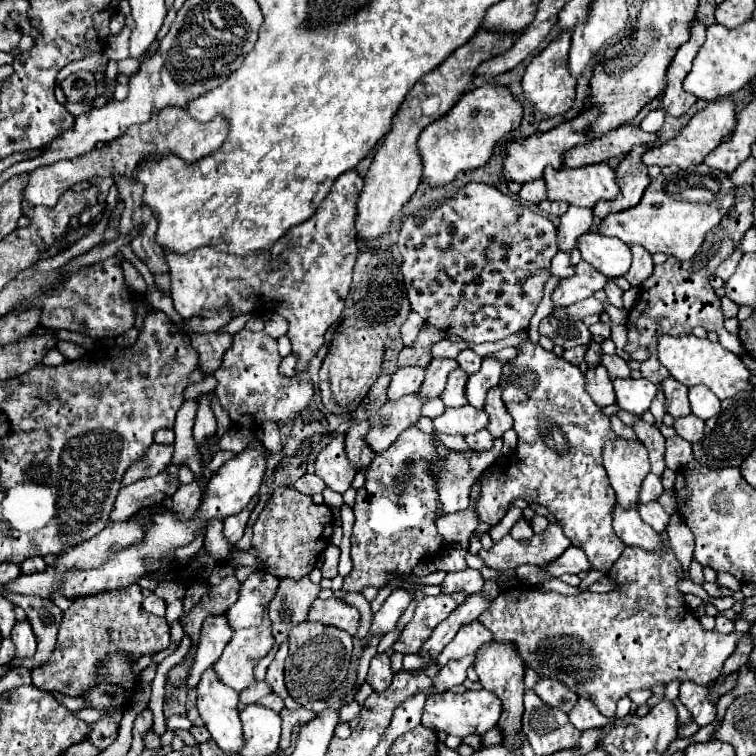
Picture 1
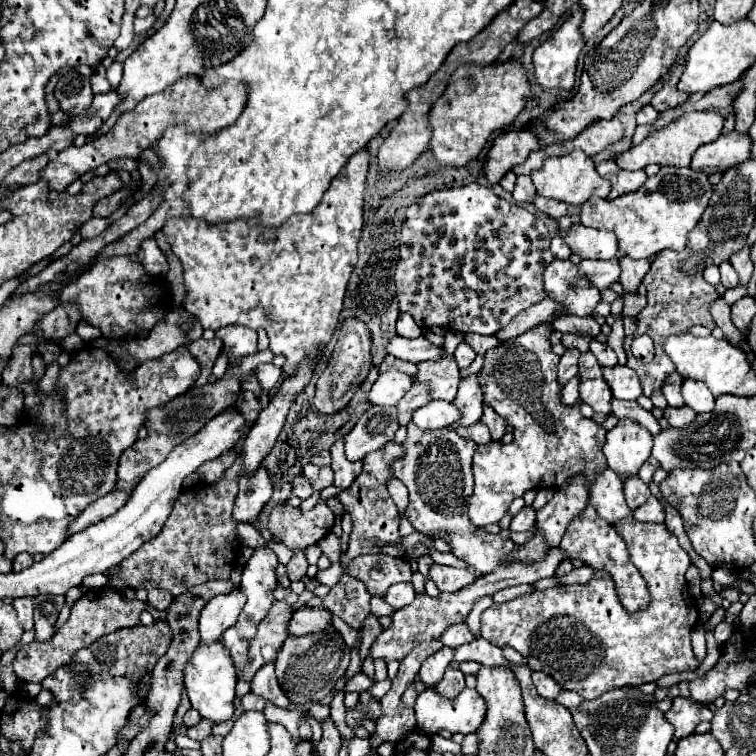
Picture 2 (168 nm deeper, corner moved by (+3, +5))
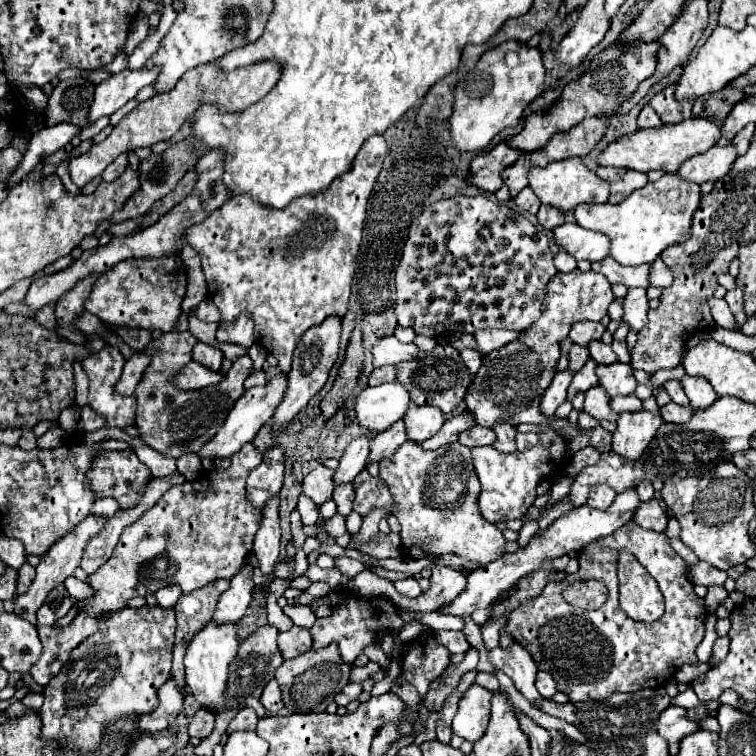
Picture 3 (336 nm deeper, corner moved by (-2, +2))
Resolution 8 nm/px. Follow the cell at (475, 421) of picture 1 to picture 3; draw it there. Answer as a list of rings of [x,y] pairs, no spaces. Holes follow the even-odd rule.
[[[410,405],[404,415],[408,439],[426,441],[444,425],[444,413],[434,405]]]

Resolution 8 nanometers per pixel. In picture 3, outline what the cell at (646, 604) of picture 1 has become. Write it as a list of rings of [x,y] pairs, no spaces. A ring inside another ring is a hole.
[[[630,521],[610,537],[586,545],[580,555],[580,571],[570,575],[566,581],[548,583],[538,597],[516,607],[508,615],[500,635],[510,635],[516,643],[528,649],[538,669],[548,671],[558,683],[558,689],[566,693],[572,703],[602,701],[616,691],[630,693],[652,687],[652,679],[666,681],[682,665],[698,663],[696,647],[704,639],[706,615],[704,599],[694,593],[694,585],[686,577],[686,561],[670,547],[668,535],[646,531]],[[610,547],[630,551],[656,579],[666,601],[666,611],[658,621],[638,623],[620,609],[616,559]],[[580,579],[594,579],[606,585],[608,599],[600,609],[586,611],[564,601],[562,591],[568,583]]]

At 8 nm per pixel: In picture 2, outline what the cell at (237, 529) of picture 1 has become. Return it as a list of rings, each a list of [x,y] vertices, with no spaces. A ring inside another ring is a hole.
[[[259,466],[251,476],[239,478],[239,494],[235,498],[233,518],[237,522],[255,522],[263,506],[271,500],[273,484],[267,468]]]

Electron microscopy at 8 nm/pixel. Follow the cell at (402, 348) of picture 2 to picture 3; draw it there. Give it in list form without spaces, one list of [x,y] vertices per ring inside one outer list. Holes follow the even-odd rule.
[[[384,337],[380,339],[374,349],[374,367],[382,367],[382,365],[398,365],[402,361],[412,361],[412,357],[418,357],[418,353],[422,353],[422,349],[418,349],[414,343],[400,343],[396,337]]]

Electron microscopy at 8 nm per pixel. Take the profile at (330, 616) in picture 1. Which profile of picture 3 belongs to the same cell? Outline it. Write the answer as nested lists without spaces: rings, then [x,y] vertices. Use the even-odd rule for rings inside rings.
[[[294,625],[292,629],[288,629],[288,631],[278,635],[278,647],[280,647],[284,659],[296,657],[298,653],[302,653],[302,651],[312,647],[310,629],[298,629],[298,625]]]

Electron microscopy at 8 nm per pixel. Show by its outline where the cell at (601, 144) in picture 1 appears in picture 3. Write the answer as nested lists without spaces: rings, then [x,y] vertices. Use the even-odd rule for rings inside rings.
[[[590,117],[576,125],[568,133],[554,135],[546,147],[540,151],[532,151],[522,155],[522,161],[528,161],[530,165],[546,167],[548,163],[570,159],[570,157],[586,157],[596,143],[604,137],[606,129],[610,125],[608,117]]]

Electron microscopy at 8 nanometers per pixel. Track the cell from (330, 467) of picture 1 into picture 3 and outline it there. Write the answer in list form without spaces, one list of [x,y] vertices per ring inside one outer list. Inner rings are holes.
[[[318,465],[314,467],[308,477],[304,479],[302,483],[302,491],[316,503],[316,505],[322,505],[324,501],[332,499],[332,491],[334,491],[334,479],[332,479],[334,471],[324,467],[324,465]]]

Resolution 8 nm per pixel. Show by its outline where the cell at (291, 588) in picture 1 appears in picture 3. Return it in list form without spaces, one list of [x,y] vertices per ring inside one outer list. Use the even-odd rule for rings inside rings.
[[[266,623],[264,627],[260,627],[258,631],[254,631],[248,639],[244,639],[238,647],[238,653],[234,657],[234,661],[230,663],[230,679],[228,679],[228,689],[226,689],[226,709],[234,709],[240,703],[244,703],[246,707],[252,707],[256,711],[258,717],[268,715],[266,709],[260,703],[260,693],[264,689],[264,685],[274,677],[276,667],[284,661],[282,659],[282,651],[278,649],[278,627]]]

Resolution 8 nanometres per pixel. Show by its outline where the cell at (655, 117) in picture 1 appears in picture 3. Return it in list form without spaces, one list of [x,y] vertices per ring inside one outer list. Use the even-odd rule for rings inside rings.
[[[646,105],[646,107],[640,111],[640,115],[638,115],[638,127],[650,129],[650,127],[658,127],[658,125],[662,125],[660,117],[656,115],[656,111],[654,111],[650,105]]]

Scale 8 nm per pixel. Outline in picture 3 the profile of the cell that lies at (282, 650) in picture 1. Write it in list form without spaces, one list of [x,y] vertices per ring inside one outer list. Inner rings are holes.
[[[276,679],[268,681],[268,685],[264,687],[262,691],[262,697],[260,697],[262,705],[268,709],[270,715],[276,715],[284,705],[282,705],[282,697],[280,697],[280,685]]]

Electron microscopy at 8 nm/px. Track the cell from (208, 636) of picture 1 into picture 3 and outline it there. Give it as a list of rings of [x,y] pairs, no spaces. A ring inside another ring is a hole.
[[[244,563],[240,573],[230,581],[230,589],[220,595],[220,601],[218,601],[214,617],[212,617],[214,623],[218,623],[218,625],[238,623],[250,605],[252,589],[254,589],[252,567],[248,563]]]

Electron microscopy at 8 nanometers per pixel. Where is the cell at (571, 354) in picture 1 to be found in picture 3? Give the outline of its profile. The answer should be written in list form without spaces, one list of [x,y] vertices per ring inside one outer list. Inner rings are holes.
[[[564,369],[562,373],[556,373],[552,385],[542,395],[542,403],[540,403],[542,413],[554,415],[554,411],[566,401],[566,389],[568,389],[572,377],[574,377],[574,373],[570,373],[570,369]]]

